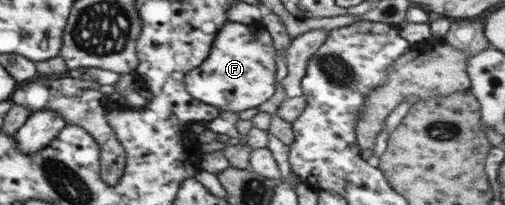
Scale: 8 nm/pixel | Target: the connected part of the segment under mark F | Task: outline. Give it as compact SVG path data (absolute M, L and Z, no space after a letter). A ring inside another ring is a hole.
M224 22L212 40L209 54L202 63L184 74L183 82L190 99L201 101L216 110L239 113L258 107L274 93L275 49L266 28L260 22L250 24Z

